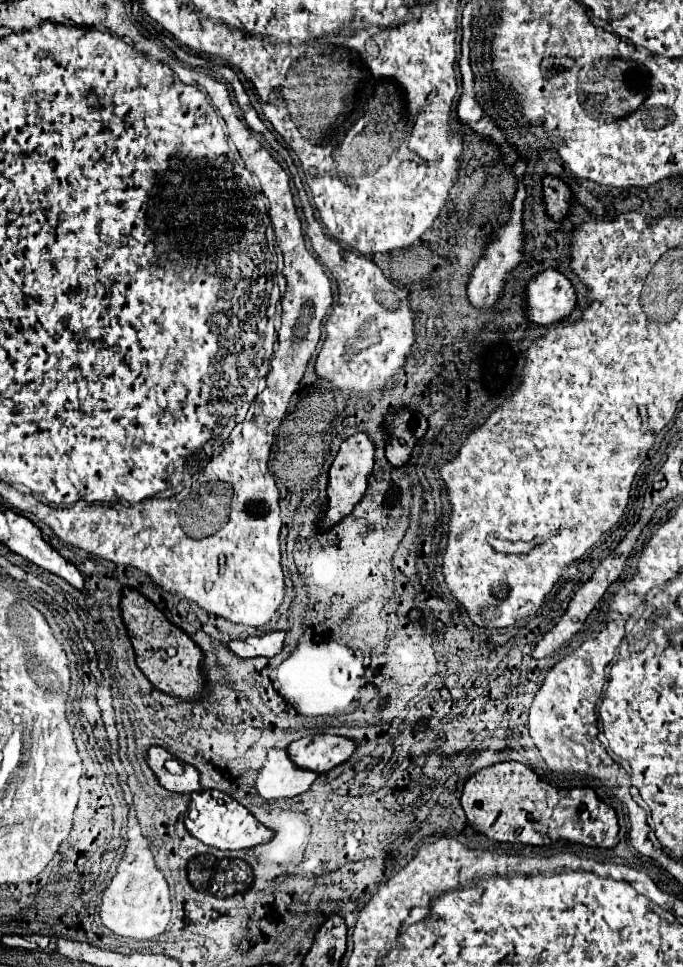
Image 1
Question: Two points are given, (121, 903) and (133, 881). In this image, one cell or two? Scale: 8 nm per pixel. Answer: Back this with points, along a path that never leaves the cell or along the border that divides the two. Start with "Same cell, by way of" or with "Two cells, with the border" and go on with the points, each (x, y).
Same cell, by way of (120, 901), (126, 894)

